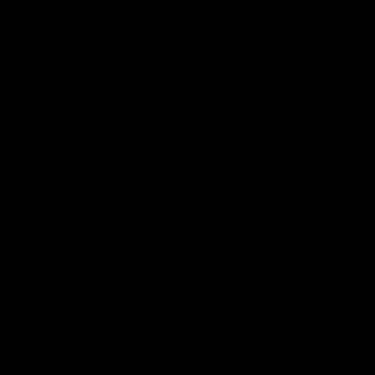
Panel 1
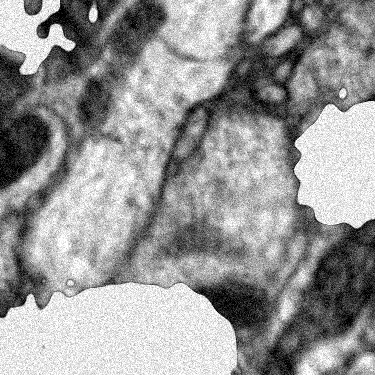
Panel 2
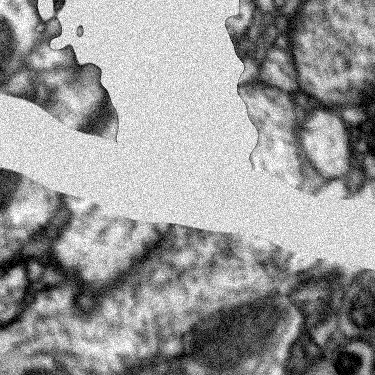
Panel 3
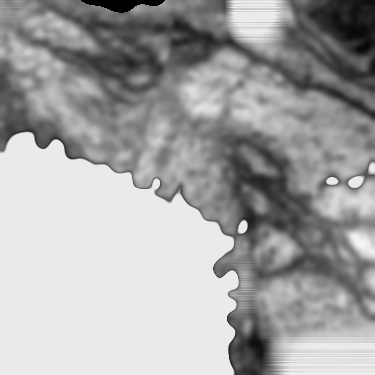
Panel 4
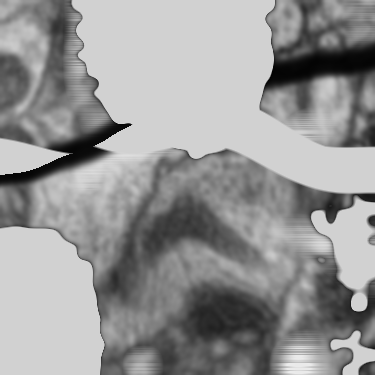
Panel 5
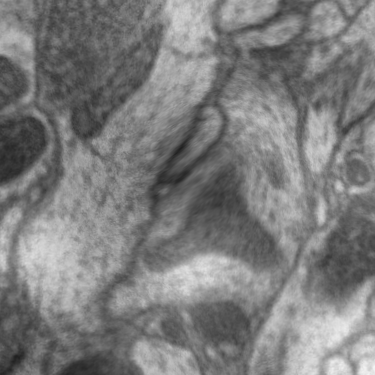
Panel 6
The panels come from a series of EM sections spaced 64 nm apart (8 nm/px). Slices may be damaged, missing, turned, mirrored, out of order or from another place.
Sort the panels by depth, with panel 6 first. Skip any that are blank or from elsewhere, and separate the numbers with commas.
6, 5, 2, 3, 4

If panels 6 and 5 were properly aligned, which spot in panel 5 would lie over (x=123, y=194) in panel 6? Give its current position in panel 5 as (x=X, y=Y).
(x=128, y=170)

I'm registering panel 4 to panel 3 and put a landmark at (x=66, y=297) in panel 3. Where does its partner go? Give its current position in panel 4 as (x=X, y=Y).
(x=87, y=92)

